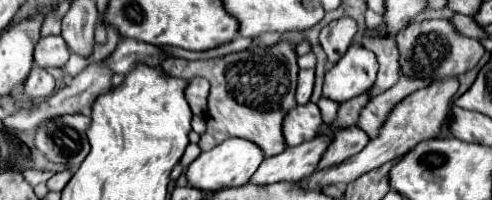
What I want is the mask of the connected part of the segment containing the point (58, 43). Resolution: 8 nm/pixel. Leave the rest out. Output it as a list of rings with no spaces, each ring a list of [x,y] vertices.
[[[42,37],[34,49],[34,65],[42,69],[62,67],[68,61],[68,47],[62,37]]]

